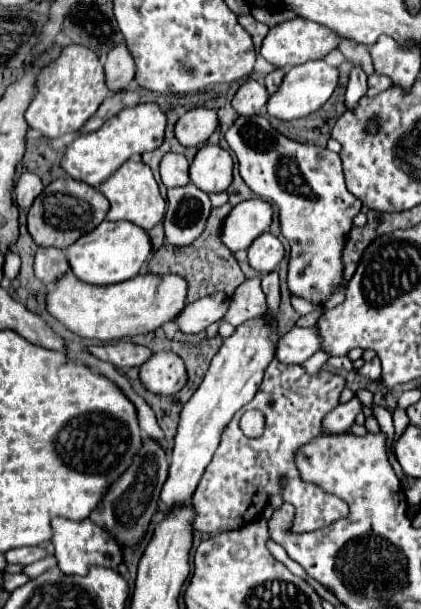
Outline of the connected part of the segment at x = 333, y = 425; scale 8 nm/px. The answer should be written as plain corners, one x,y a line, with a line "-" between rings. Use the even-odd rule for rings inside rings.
353,396
349,402
339,404
331,414
325,416
325,420
323,420
325,430
331,432
331,434
341,434
347,428
351,428
357,414
361,414
361,412
363,412
363,404
357,396

